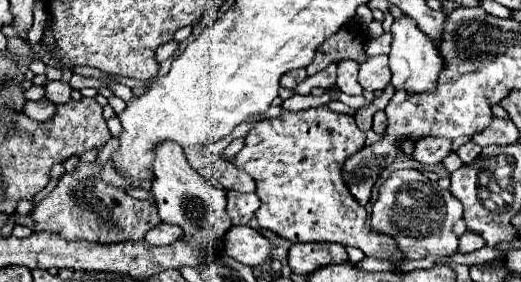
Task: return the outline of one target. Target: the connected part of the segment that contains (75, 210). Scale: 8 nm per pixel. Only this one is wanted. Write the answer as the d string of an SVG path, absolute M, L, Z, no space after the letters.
M97 161L81 163L73 173L65 173L57 187L35 207L35 231L51 231L67 241L87 239L93 243L121 243L139 241L145 233L161 223L157 205L151 201L139 201L127 195L123 189L113 187L101 179L101 169Z

